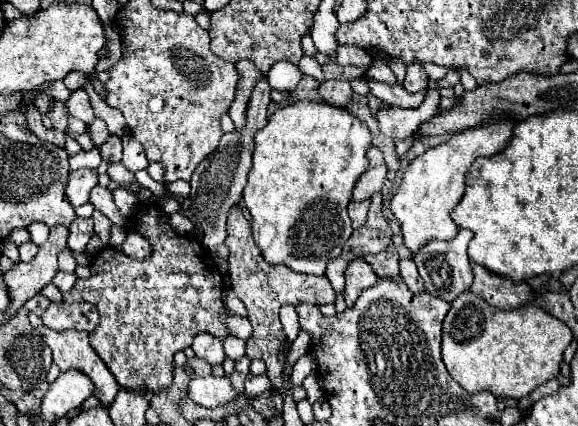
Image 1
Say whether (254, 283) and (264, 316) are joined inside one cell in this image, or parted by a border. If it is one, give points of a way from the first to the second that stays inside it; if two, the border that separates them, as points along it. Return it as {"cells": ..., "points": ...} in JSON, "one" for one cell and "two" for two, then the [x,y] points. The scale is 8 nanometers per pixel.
{"cells":"one","points":[[249,305]]}

